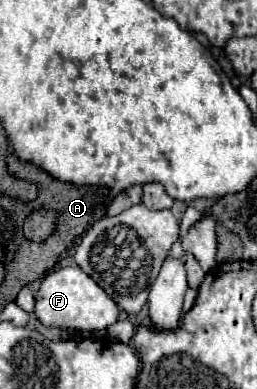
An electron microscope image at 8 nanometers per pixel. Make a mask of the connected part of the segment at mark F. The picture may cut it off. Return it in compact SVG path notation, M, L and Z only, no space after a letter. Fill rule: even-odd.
M77 265L57 267L43 277L33 313L47 327L63 327L79 331L101 331L119 319L117 303Z

